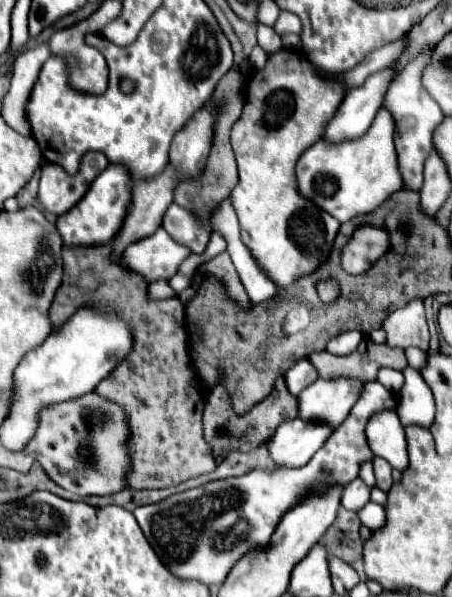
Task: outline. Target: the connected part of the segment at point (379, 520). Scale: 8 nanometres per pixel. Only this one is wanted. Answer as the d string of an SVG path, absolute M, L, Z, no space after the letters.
M370 502L368 506L364 506L360 512L358 512L358 518L364 526L368 526L370 530L380 530L384 524L386 524L386 510L384 506L378 506L374 502Z

